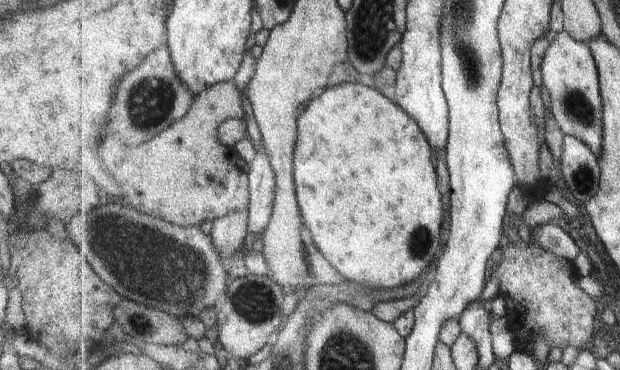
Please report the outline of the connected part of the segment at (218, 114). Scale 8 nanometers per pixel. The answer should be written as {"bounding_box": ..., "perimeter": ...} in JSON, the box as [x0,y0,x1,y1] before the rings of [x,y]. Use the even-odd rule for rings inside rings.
{"bounding_box":[100,81,250,227],"perimeter":[[[233,81],[220,82],[210,86],[204,94],[200,94],[192,106],[192,110],[182,120],[174,122],[170,128],[160,132],[158,136],[146,140],[140,146],[128,146],[124,142],[112,142],[100,146],[100,158],[104,158],[106,172],[120,184],[120,192],[136,210],[156,214],[180,227],[201,226],[208,220],[216,221],[228,216],[234,210],[246,210],[250,204],[248,190],[248,174],[250,163],[246,162],[233,147],[224,145],[219,138],[218,128],[229,119],[246,119],[244,112],[244,93],[238,90]]]}

